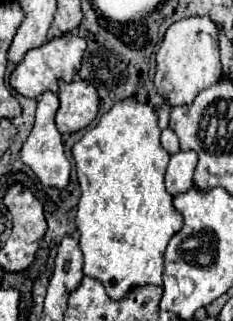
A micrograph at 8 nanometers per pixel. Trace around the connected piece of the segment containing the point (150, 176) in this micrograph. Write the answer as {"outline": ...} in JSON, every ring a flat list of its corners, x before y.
{"outline":[[127,98,105,112,97,126,87,130,87,134,73,146,73,158,81,186,75,224,79,232,79,248,85,256,83,274,99,280,111,300,121,300,139,286,163,284,161,274,167,242,183,226,183,218,175,210,171,194,165,190,163,176,169,164,169,154,163,150,159,134,161,130,157,126,157,114,153,106,149,102,139,104,135,98]]}

